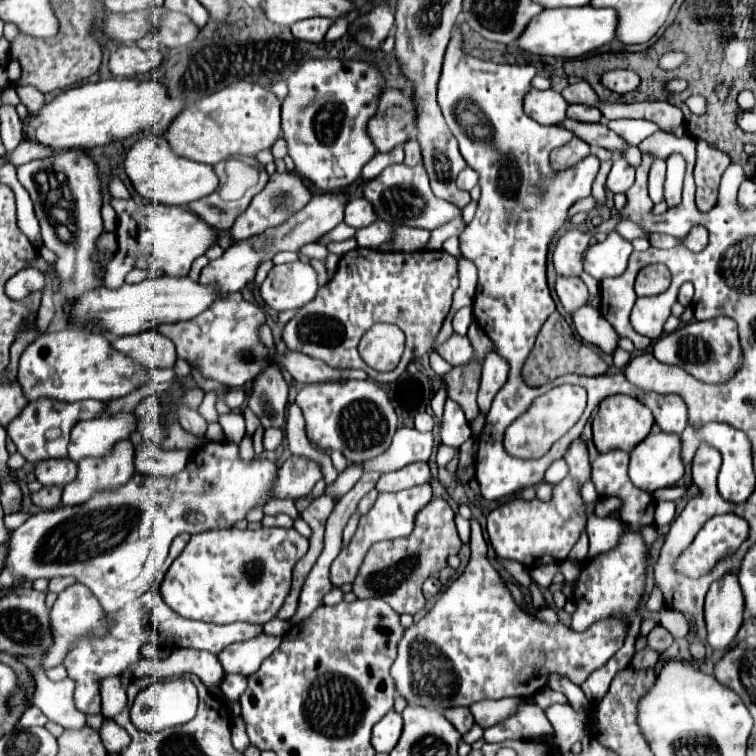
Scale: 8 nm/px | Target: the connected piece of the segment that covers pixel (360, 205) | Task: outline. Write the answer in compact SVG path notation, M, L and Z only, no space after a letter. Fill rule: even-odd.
M357 198L357 200L351 200L345 206L345 218L343 218L343 222L347 226L359 230L359 228L365 228L371 222L375 222L375 212L371 210L371 204L365 198Z

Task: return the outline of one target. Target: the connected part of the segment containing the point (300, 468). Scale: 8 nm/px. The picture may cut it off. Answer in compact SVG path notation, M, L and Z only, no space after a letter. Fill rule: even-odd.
M291 456L277 468L277 478L271 486L271 496L291 500L305 498L311 494L319 478L323 478L319 464L303 456Z

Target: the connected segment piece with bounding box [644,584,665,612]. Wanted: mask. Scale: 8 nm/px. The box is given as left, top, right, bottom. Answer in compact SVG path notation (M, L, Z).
M655 584L648 601L644 605L644 608L651 612L657 612L660 611L660 609L662 609L664 605L665 603L663 600L663 595L661 594L658 586Z

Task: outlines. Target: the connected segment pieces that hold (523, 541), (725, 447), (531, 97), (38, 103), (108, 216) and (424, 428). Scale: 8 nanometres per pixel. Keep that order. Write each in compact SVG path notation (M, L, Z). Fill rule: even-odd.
M575 438L569 444L565 456L569 474L565 480L553 486L553 498L549 502L541 502L537 498L525 502L515 498L491 510L491 514L487 516L487 534L497 556L515 560L525 568L545 560L555 560L555 562L567 560L571 548L575 546L575 540L579 540L581 532L587 526L587 510L581 498L581 488L587 480L591 480L591 464L587 458L587 446L581 438ZM551 506L555 506L553 512ZM573 518L577 520L577 524L573 524Z
M709 422L709 424L703 424L699 428L695 426L687 426L681 434L683 438L683 460L685 464L689 464L695 456L695 450L705 442L705 444L711 444L715 446L722 456L722 465L717 478L717 486L720 495L727 502L745 502L753 490L755 490L755 474L753 474L753 466L751 466L751 444L747 442L747 436L727 424L719 424L719 422Z
M531 90L523 102L525 114L539 124L561 124L567 120L569 102L555 90Z
M15 84L15 90L17 90L21 102L27 106L27 112L29 112L31 116L39 114L39 110L41 110L43 104L45 104L45 96L43 96L39 90L35 90L33 86L19 86L19 84Z
M103 204L101 214L103 214L103 222L105 222L107 230L115 230L117 228L117 214L115 214L115 210L109 204Z
M419 412L417 416L415 416L415 428L419 430L419 432L431 432L433 430L433 418L427 414L427 412Z

